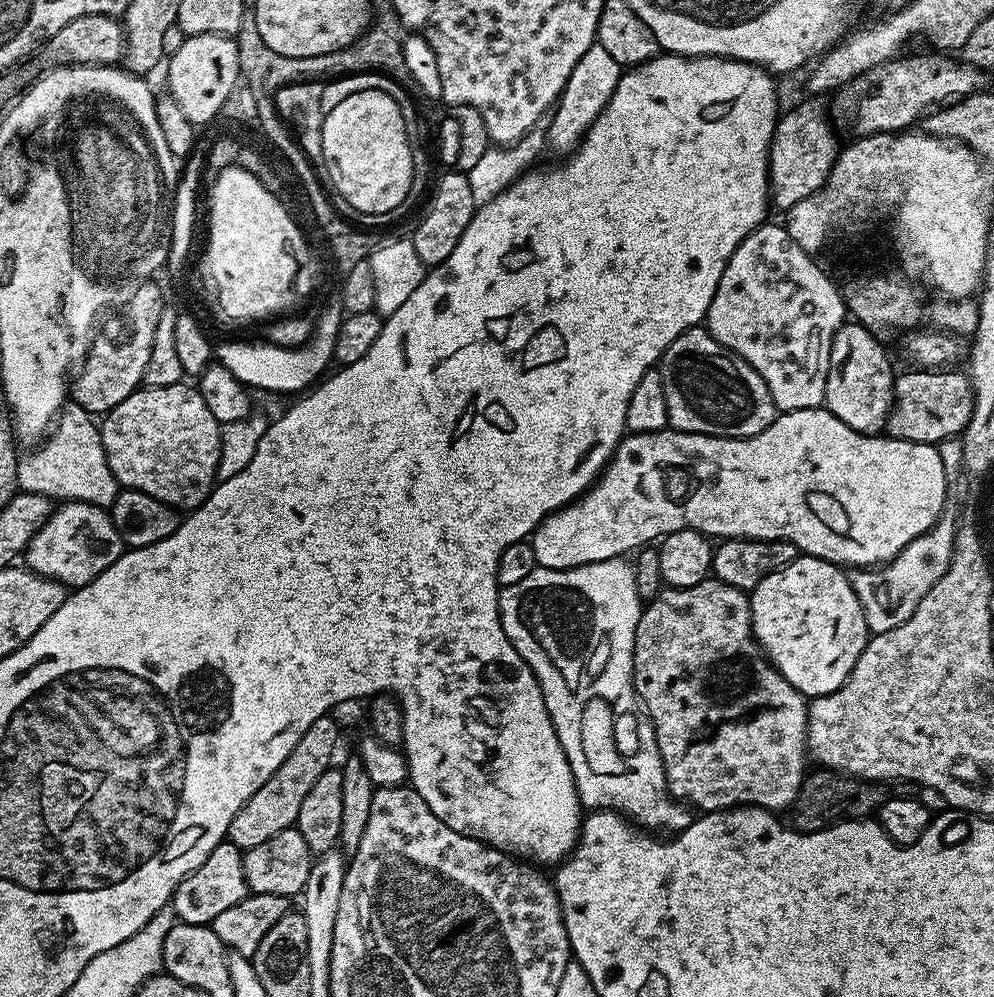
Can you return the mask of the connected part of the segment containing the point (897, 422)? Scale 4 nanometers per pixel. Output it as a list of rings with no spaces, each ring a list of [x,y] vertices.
[[[907,370],[895,377],[892,410],[886,421],[887,435],[894,440],[909,440],[919,444],[940,445],[943,440],[959,437],[970,422],[974,410],[974,394],[971,379],[963,371],[956,370]]]

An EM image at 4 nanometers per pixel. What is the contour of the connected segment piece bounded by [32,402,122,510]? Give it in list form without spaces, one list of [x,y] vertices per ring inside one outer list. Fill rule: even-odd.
[[[74,402],[69,403],[50,435],[37,447],[41,448],[33,454],[32,460],[38,467],[44,468],[43,495],[49,498],[57,496],[60,502],[77,500],[108,510],[122,489],[108,465],[100,429],[95,423],[92,425],[92,420],[93,413]]]

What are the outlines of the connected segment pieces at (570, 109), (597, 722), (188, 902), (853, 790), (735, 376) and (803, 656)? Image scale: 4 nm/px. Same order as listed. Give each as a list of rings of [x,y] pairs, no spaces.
[[[595,43],[578,58],[578,66],[570,74],[566,86],[560,91],[560,98],[554,105],[554,111],[546,124],[546,140],[556,152],[571,154],[575,152],[577,144],[584,139],[584,135],[590,130],[590,126],[604,112],[604,107],[610,102],[614,90],[618,86],[622,75],[622,66],[614,62],[601,44]]]
[[[627,559],[603,560],[590,562],[586,566],[567,568],[566,570],[550,570],[537,566],[533,572],[526,574],[522,582],[514,582],[514,586],[499,589],[500,594],[500,621],[506,630],[506,638],[518,650],[520,657],[530,666],[530,670],[538,678],[538,686],[544,695],[546,710],[552,719],[554,730],[558,734],[558,742],[562,742],[562,750],[568,753],[568,765],[576,779],[576,793],[580,795],[580,803],[588,810],[607,810],[619,812],[629,820],[648,830],[665,828],[665,833],[675,834],[686,830],[694,819],[691,807],[677,802],[668,794],[668,779],[664,773],[664,763],[658,750],[658,742],[654,734],[654,726],[648,713],[644,711],[636,694],[636,687],[632,684],[632,667],[634,666],[634,634],[638,626],[638,618],[642,611],[642,601],[636,589],[636,570]]]
[[[225,842],[214,846],[214,850],[198,866],[198,870],[191,872],[185,880],[174,890],[170,907],[176,913],[176,919],[182,924],[211,925],[218,914],[223,914],[229,906],[238,906],[250,895],[246,874],[242,870],[244,852],[238,846]]]
[[[831,770],[809,771],[805,775],[796,801],[791,806],[791,827],[798,832],[817,832],[841,824],[843,820],[863,820],[879,813],[884,801],[889,799],[887,787],[876,782],[869,782],[855,776],[845,776],[842,772]]]
[[[707,327],[687,328],[665,350],[658,371],[666,390],[669,425],[678,432],[697,432],[703,436],[747,438],[762,434],[777,418],[778,409],[766,382],[738,354],[722,346],[708,333]]]
[[[800,554],[794,562],[774,570],[774,574],[766,574],[766,578],[762,578],[762,582],[758,582],[758,586],[750,592],[752,633],[782,678],[786,678],[786,682],[790,682],[790,686],[794,686],[805,698],[825,696],[842,687],[870,639],[852,581],[840,572],[843,571],[829,560]]]

